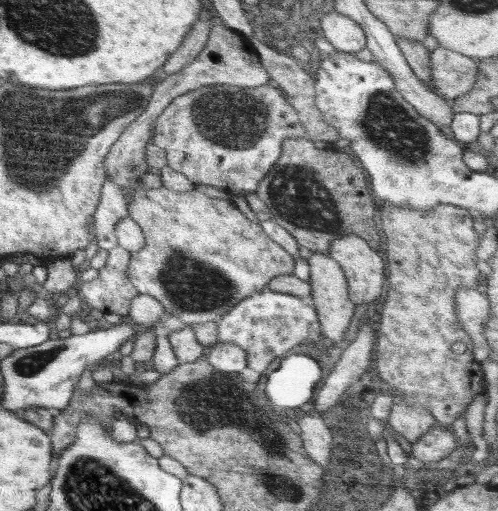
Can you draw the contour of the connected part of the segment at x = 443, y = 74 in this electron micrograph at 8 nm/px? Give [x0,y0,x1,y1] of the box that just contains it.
[429,46,479,100]

